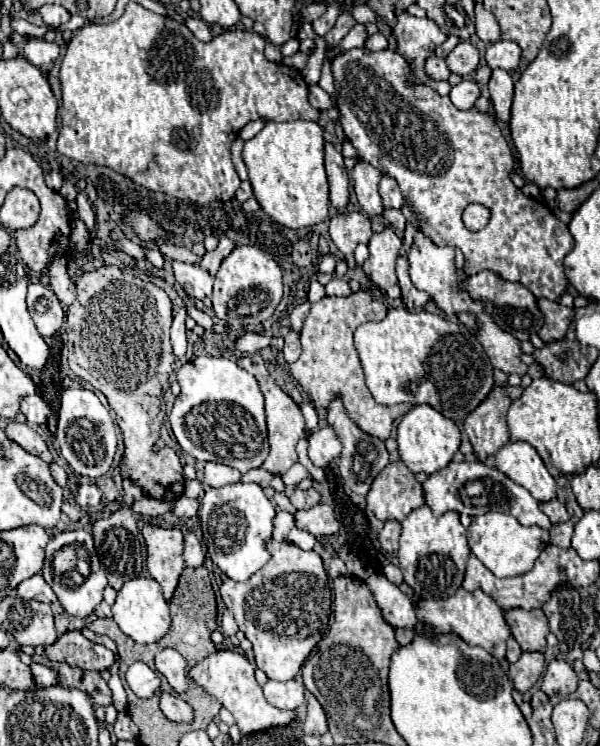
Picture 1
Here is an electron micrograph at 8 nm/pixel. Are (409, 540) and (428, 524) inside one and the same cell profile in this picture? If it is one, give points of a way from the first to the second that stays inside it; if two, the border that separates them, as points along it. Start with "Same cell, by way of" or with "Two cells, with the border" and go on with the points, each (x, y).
Same cell, by way of (429, 537)

